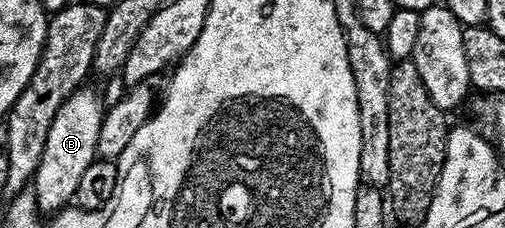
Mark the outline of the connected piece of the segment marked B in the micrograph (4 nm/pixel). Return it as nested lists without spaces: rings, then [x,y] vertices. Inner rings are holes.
[[[88,89],[75,90],[66,100],[66,104],[58,108],[54,124],[50,124],[50,133],[46,137],[45,148],[34,177],[36,205],[41,211],[55,212],[65,209],[75,199],[78,183],[81,182],[86,168],[97,161],[98,132],[102,132],[106,102],[100,99],[98,91]]]

